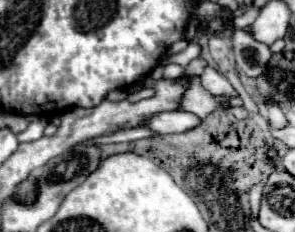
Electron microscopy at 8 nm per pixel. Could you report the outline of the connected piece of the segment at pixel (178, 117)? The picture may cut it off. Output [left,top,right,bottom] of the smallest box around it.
[145,112,203,134]

